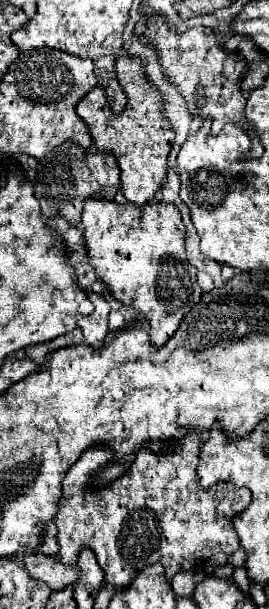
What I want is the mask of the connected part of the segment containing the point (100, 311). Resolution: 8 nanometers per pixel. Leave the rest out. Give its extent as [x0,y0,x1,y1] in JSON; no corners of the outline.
[77,292,109,346]

